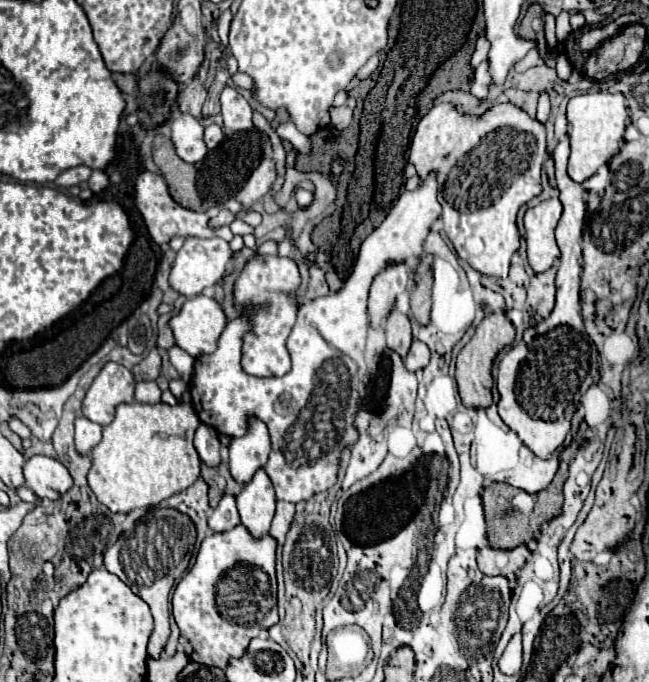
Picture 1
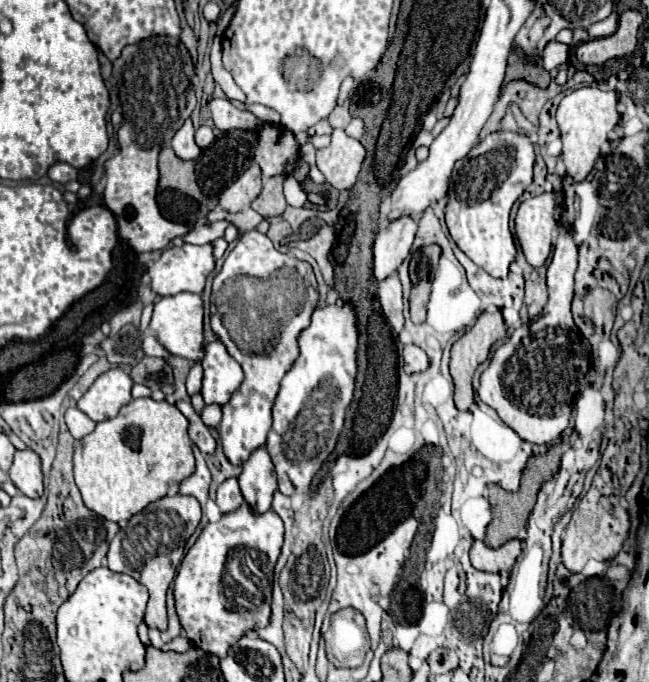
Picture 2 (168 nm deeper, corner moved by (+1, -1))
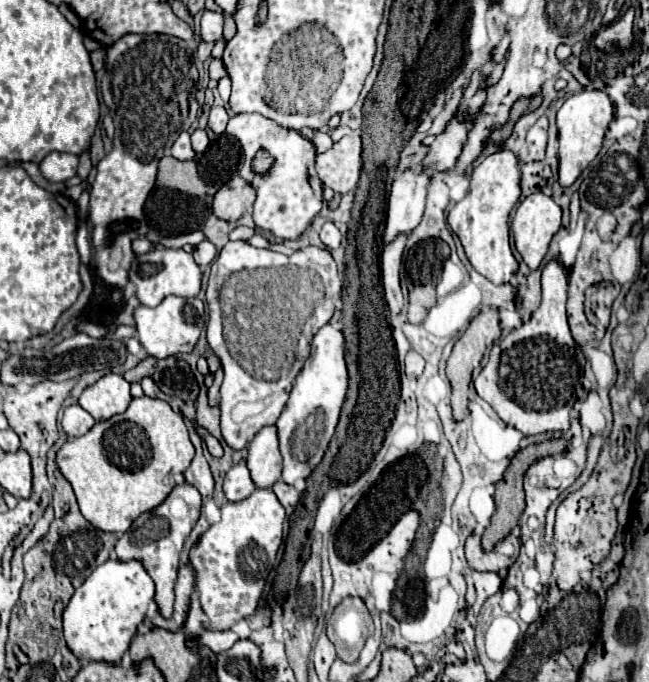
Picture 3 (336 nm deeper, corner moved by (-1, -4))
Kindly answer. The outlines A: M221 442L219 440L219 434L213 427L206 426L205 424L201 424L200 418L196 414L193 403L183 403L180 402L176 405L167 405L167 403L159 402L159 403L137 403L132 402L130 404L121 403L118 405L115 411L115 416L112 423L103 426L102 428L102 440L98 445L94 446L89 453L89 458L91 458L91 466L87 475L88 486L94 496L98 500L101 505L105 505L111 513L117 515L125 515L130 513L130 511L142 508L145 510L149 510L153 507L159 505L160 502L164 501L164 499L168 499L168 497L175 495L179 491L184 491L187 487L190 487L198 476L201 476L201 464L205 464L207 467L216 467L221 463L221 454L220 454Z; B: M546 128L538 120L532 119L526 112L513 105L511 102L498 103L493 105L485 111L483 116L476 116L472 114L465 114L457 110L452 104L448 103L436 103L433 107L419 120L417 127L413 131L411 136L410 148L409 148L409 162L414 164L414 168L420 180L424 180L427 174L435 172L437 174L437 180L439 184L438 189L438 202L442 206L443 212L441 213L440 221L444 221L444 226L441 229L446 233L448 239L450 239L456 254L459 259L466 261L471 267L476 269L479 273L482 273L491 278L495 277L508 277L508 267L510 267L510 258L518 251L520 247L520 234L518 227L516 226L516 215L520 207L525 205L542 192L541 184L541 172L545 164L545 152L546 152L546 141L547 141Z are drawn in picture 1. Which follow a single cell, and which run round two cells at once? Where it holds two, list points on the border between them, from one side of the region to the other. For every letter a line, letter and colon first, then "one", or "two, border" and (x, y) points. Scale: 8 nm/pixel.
A: two, border (201, 424), (194, 432), (192, 444), (202, 462)
B: one

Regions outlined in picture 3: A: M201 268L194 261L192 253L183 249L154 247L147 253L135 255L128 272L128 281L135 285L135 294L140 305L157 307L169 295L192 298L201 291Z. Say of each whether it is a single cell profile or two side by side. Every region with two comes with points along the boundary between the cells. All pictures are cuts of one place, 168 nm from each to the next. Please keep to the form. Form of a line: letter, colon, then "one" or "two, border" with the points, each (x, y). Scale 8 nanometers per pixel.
A: one

